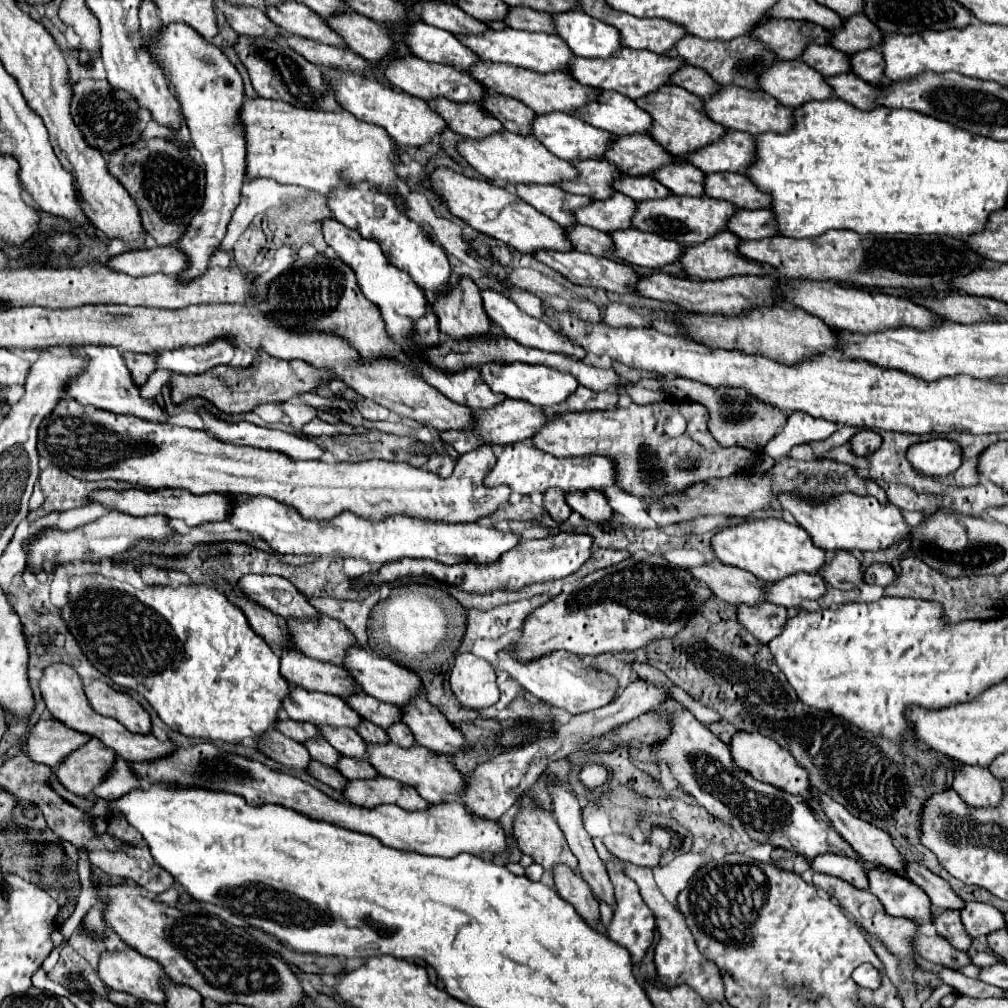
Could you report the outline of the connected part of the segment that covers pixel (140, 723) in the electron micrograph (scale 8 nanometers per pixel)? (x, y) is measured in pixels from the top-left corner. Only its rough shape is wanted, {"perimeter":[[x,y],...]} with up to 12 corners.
{"perimeter":[[101,680],[85,696],[101,716],[115,718],[129,732],[147,734],[151,720],[127,692]]}

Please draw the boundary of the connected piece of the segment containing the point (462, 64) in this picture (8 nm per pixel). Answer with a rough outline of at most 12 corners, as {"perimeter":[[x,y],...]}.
{"perimeter":[[411,22],[405,40],[427,62],[469,72],[481,62],[455,34]]}

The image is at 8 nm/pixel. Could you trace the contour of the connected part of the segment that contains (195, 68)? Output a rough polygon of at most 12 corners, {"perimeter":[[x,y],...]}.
{"perimeter":[[187,24],[145,48],[205,162],[205,202],[175,242],[209,268],[247,168],[243,80]]}

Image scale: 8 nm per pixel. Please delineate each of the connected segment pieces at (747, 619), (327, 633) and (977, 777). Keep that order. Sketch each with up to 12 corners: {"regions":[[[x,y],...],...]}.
{"regions":[[[737,606],[737,622],[767,644],[781,632],[787,608]],[[329,616],[289,620],[309,658],[343,666],[355,636]],[[963,766],[953,790],[967,806],[997,808],[999,780],[987,768]]]}

